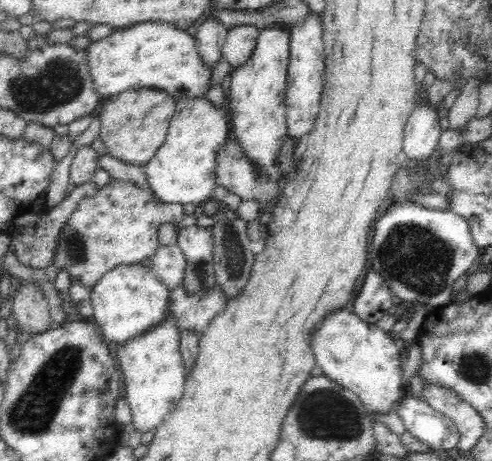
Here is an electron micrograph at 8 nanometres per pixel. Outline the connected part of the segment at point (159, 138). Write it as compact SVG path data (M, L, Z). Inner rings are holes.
M142 88L128 90L113 96L105 102L103 110L99 113L99 120L102 122L100 127L100 140L106 144L109 155L118 159L124 165L134 165L143 167L150 162L156 155L158 149L166 140L170 121L175 114L177 101L172 94L166 93L156 88Z

